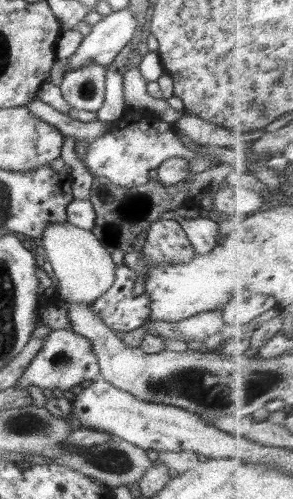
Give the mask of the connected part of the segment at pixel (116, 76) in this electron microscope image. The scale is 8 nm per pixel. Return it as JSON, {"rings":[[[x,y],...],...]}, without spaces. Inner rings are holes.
{"rings":[[[118,62],[105,67],[104,74],[105,98],[102,108],[96,112],[96,116],[100,122],[118,122],[126,111],[123,74]]]}

